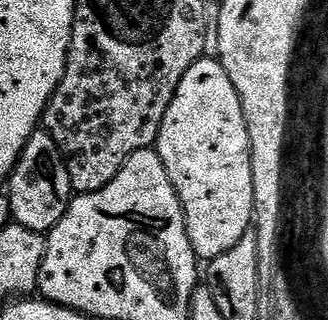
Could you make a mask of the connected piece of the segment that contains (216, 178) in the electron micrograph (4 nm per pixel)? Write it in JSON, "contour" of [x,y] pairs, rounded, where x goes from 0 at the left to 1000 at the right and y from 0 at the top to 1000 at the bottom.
{"contour":[[[604,184],[558,231],[515,341],[503,341],[479,469],[546,606],[598,809],[640,816],[710,778],[771,709],[771,528],[747,353],[723,278],[665,184]]]}

